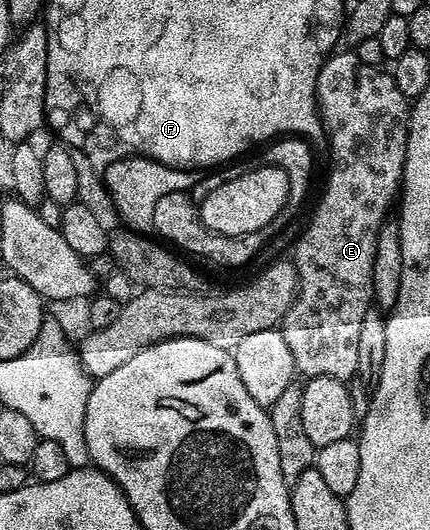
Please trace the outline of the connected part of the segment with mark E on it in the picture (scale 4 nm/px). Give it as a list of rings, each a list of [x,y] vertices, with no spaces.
[[[337,52],[326,58],[317,77],[317,108],[329,146],[329,179],[313,210],[313,219],[306,224],[291,255],[297,270],[297,295],[279,323],[283,340],[287,340],[287,348],[291,348],[291,357],[295,359],[297,374],[305,374],[306,379],[329,376],[348,383],[349,377],[352,379],[356,375],[359,331],[363,316],[367,316],[374,305],[371,268],[375,268],[375,246],[405,179],[411,109],[410,99],[395,88],[392,73],[385,71],[384,74],[383,71],[360,62],[356,53]]]

